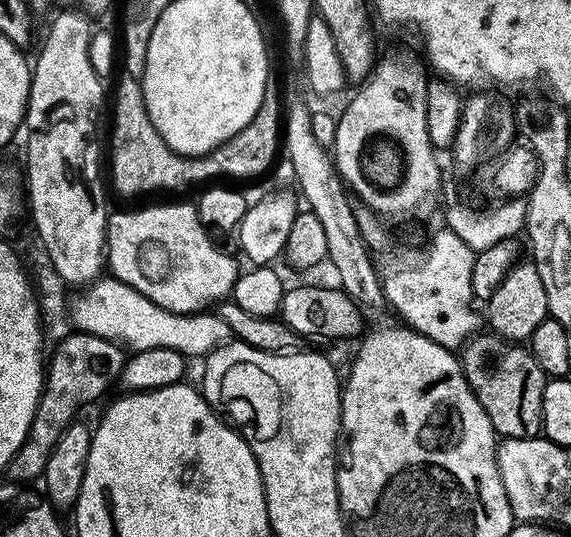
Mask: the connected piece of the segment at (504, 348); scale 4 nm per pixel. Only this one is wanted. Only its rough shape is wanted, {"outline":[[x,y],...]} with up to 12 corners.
{"outline":[[469,339],[462,373],[499,437],[542,430],[548,377],[529,347]]}

